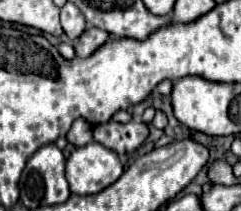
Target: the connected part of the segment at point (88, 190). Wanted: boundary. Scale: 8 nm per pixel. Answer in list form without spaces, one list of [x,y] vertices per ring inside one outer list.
[[[89,143],[75,149],[67,159],[67,181],[73,195],[93,195],[113,185],[123,173],[115,151]]]

